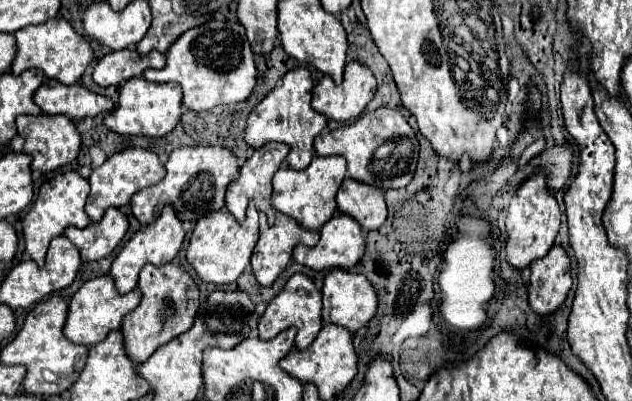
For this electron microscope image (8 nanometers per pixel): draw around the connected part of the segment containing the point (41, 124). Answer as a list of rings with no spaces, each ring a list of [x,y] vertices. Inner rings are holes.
[[[39,114],[39,116],[17,116],[17,132],[25,140],[23,152],[33,156],[31,170],[39,170],[43,174],[49,174],[65,164],[71,164],[81,146],[81,136],[75,130],[75,124],[67,116],[49,116],[49,114]]]

